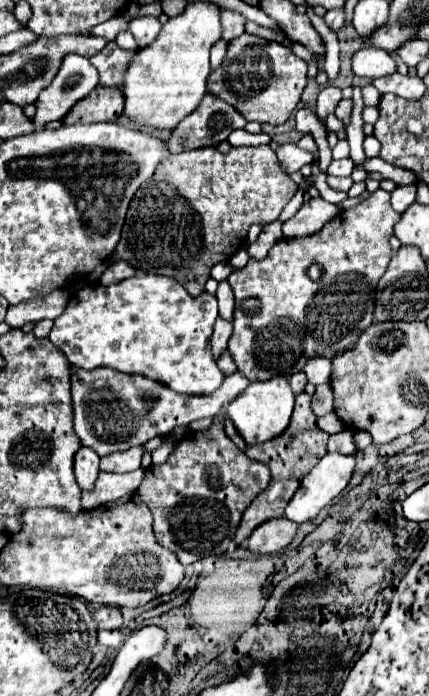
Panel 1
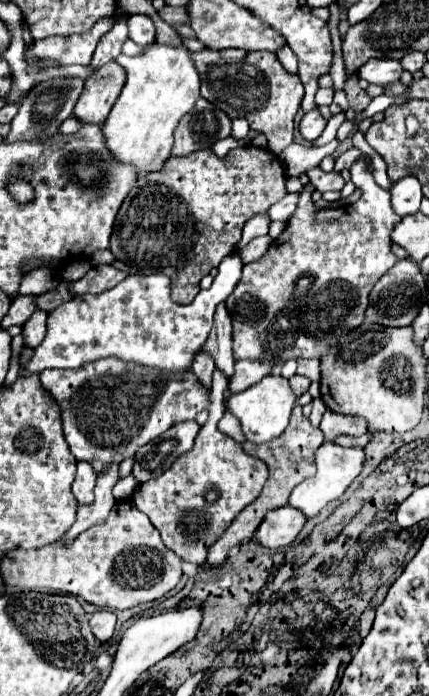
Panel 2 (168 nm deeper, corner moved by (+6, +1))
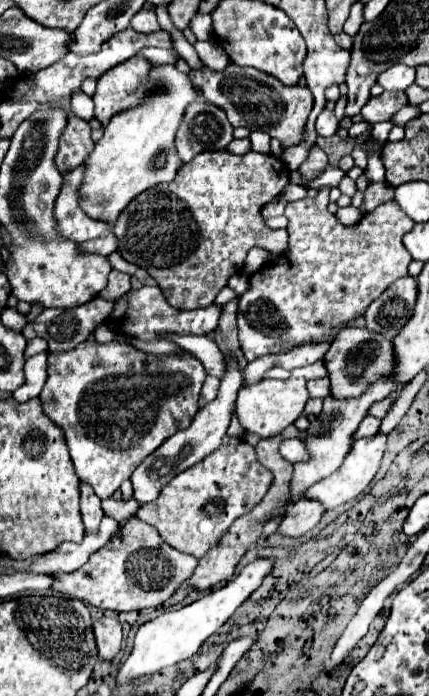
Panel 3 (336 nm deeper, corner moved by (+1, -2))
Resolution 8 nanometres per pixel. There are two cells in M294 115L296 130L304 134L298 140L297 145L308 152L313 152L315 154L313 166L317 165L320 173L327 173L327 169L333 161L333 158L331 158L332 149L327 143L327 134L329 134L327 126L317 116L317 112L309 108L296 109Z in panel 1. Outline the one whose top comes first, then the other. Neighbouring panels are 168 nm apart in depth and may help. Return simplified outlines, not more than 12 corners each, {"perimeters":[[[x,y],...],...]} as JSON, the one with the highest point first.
{"perimeters":[[[309,108],[296,109],[296,130],[313,136],[318,168],[327,173],[333,161],[327,126]],[[304,134],[297,145],[299,148],[313,152],[318,166],[319,152],[313,136]]]}

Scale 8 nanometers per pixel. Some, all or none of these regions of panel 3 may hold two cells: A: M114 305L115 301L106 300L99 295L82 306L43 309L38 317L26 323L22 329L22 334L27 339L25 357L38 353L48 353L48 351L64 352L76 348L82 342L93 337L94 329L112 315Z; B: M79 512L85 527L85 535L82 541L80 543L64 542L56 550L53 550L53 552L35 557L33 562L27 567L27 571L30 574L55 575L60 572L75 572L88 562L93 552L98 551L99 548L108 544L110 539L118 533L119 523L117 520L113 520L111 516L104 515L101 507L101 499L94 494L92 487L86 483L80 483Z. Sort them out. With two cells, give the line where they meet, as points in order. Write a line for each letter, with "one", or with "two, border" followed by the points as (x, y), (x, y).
A: two, border (27, 341), (34, 337), (40, 337), (46, 342), (49, 350)
B: two, border (104, 515), (95, 533), (85, 533)

